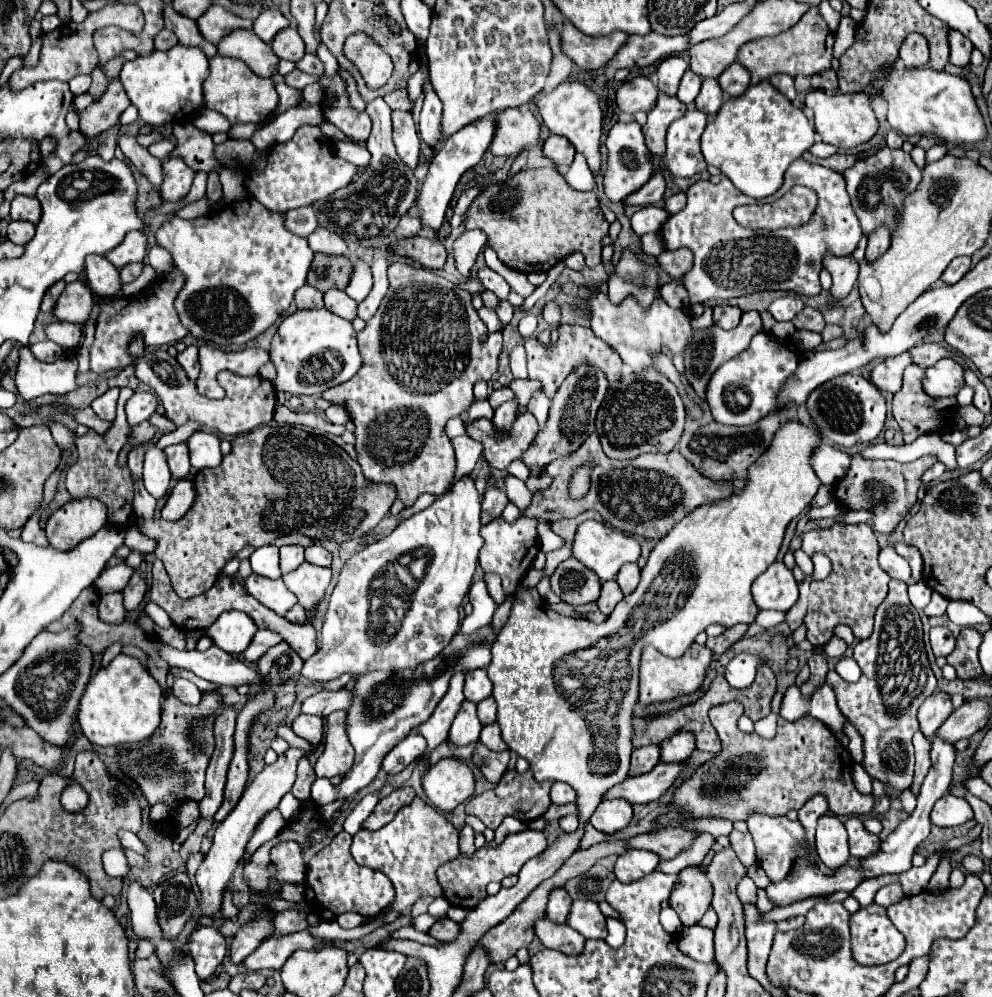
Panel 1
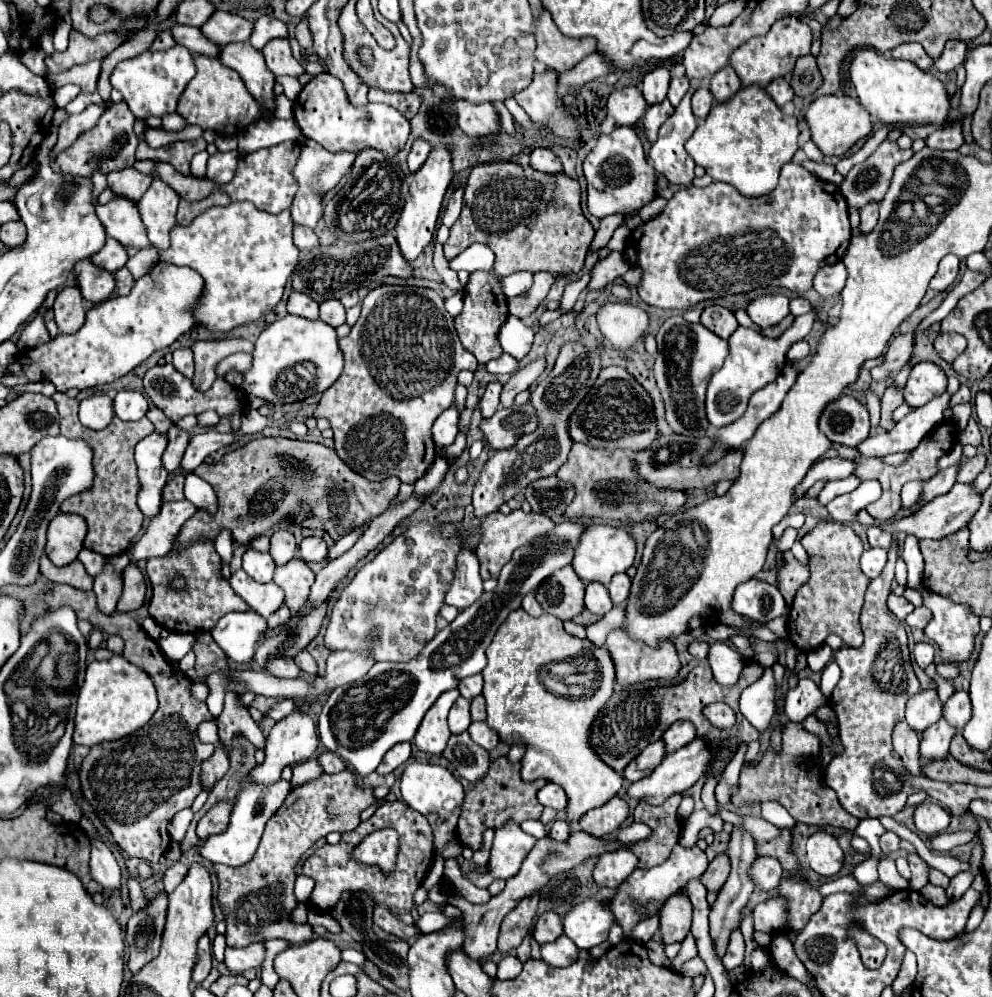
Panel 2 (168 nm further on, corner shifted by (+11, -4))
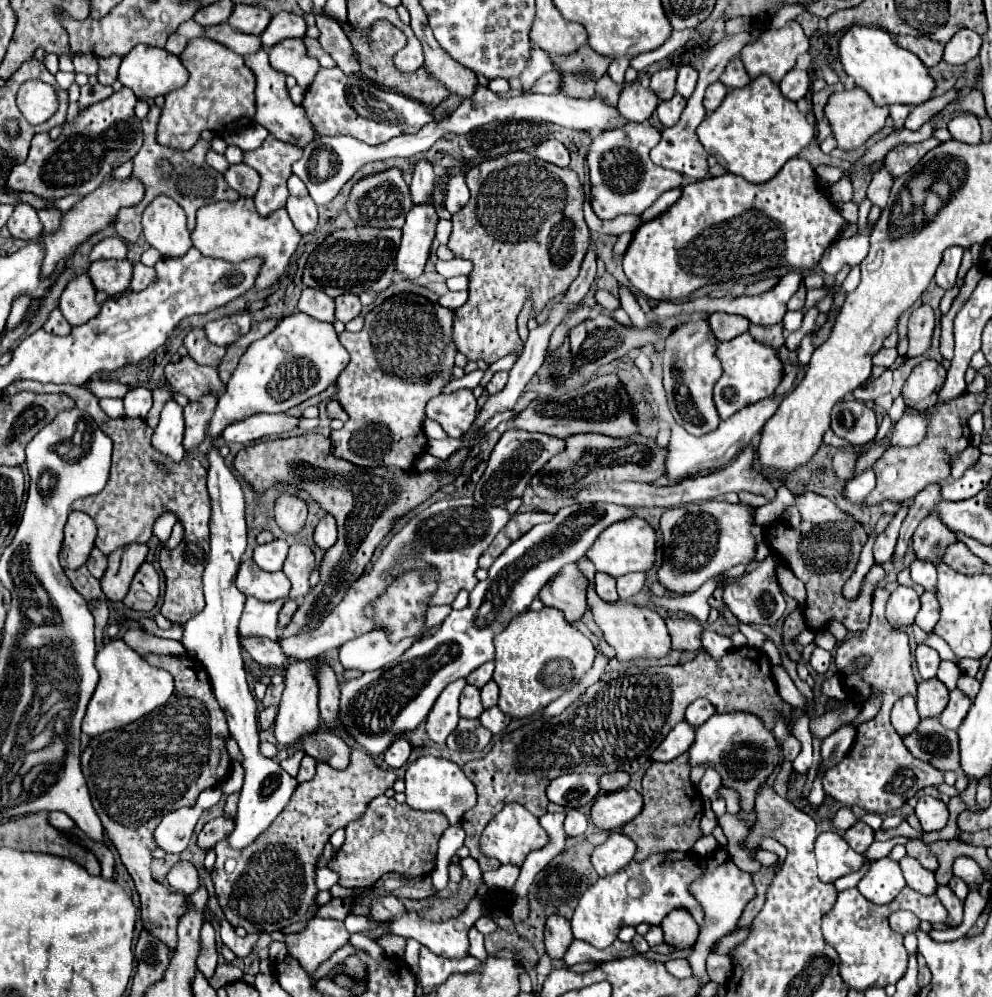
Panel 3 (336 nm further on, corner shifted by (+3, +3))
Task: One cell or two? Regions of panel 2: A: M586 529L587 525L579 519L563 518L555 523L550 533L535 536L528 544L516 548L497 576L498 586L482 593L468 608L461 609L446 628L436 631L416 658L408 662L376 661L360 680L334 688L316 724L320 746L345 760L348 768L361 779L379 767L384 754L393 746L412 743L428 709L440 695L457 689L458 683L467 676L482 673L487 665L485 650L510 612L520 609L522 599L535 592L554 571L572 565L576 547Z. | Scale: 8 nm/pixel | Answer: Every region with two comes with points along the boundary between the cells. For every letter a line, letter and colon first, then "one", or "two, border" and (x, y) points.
A: one

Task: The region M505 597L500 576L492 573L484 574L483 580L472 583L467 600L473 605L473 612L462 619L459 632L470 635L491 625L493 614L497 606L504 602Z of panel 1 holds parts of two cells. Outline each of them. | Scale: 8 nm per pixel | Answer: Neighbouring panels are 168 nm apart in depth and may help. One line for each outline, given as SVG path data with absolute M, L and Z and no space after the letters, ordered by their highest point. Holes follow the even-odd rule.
M492 573L484 574L484 581L493 600L495 600L499 605L504 602L506 595L503 591L500 576Z
M484 579L472 583L467 600L473 605L473 612L465 615L460 623L459 632L463 635L474 634L481 628L491 625L493 614L495 614L497 606L500 606L489 594Z

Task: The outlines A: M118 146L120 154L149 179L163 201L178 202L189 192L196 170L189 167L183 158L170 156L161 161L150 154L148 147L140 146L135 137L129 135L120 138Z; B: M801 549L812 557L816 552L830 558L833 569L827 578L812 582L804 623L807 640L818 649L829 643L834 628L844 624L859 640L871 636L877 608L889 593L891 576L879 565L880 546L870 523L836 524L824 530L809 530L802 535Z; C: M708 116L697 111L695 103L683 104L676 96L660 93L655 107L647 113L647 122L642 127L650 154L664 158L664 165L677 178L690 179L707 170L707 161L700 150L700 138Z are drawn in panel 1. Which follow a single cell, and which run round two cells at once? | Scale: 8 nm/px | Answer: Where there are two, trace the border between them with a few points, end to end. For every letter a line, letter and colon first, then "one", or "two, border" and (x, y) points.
A: two, border (162, 161), (163, 178), (160, 192)
B: one
C: two, border (687, 105), (684, 114), (676, 119), (666, 130), (663, 157)

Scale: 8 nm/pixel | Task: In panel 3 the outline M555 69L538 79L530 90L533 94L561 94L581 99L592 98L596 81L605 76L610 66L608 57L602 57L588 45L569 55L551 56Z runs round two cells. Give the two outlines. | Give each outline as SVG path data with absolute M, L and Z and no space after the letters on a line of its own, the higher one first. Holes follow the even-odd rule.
M588 45L569 55L555 55L551 58L555 68L563 75L562 93L581 99L595 95L596 81L605 76L611 60L602 57Z
M558 68L546 73L538 79L530 90L533 94L561 94L562 93L562 78L561 71Z

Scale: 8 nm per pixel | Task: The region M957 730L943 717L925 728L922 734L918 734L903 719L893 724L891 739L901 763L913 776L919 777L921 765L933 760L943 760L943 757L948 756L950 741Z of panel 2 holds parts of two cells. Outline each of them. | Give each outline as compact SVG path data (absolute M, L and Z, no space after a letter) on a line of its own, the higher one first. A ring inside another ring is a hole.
M944 717L925 728L920 741L920 765L929 764L933 760L943 760L943 757L948 756L950 741L957 730L948 724Z
M906 720L897 721L893 724L892 743L901 763L913 776L921 776L920 770L920 741L921 734L906 723Z

